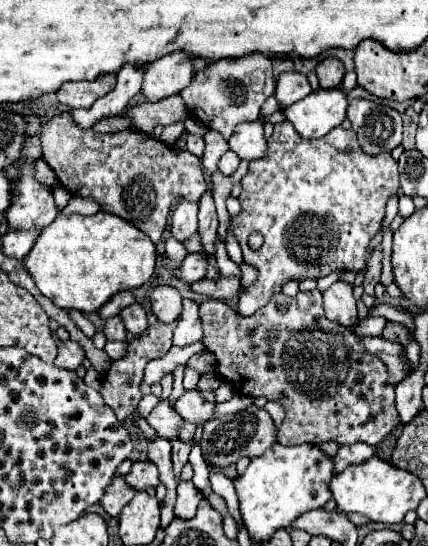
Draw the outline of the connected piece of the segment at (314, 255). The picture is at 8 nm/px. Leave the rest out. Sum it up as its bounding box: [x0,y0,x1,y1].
[229,122,399,316]

